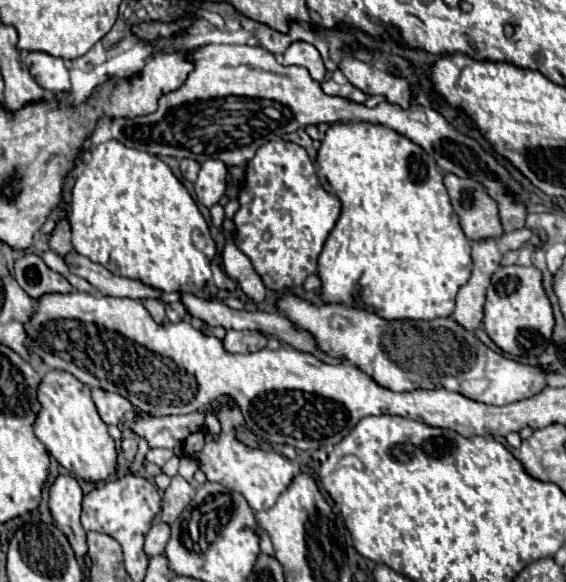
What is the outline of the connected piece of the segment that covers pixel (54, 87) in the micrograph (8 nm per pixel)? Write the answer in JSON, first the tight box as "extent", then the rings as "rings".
{"extent":[23,51,71,93],"rings":[[[29,51],[23,55],[23,61],[29,63],[29,71],[33,79],[51,93],[63,93],[71,89],[69,71],[63,59],[57,59],[43,51]]]}

